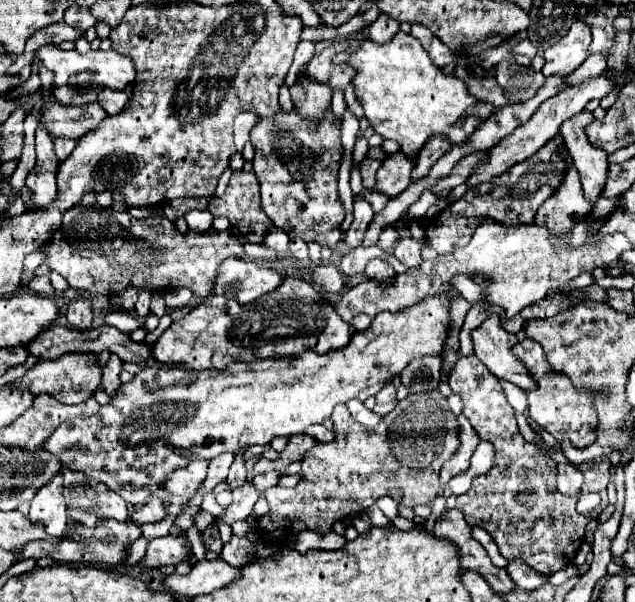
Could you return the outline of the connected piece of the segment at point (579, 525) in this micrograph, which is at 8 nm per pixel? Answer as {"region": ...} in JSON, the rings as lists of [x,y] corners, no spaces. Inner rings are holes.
{"region":[[[475,356],[459,358],[449,382],[453,394],[463,398],[463,414],[471,422],[471,426],[477,430],[481,440],[489,440],[495,446],[495,464],[485,474],[473,478],[473,484],[467,494],[457,498],[457,508],[463,510],[465,520],[471,526],[485,528],[495,542],[499,544],[501,554],[509,554],[511,560],[521,558],[527,566],[541,574],[555,574],[557,570],[565,568],[569,562],[573,562],[575,552],[581,546],[585,526],[591,518],[598,515],[609,505],[607,498],[607,485],[611,474],[609,467],[603,463],[589,465],[584,473],[582,493],[598,493],[601,496],[599,508],[589,514],[579,514],[575,510],[577,498],[561,496],[555,486],[555,464],[545,464],[541,456],[537,456],[537,450],[533,450],[531,444],[523,440],[523,436],[517,430],[517,422],[507,422],[507,398],[497,382],[495,376],[479,362]],[[523,490],[527,490],[527,498],[523,498]],[[531,490],[537,490],[537,494],[531,494]],[[507,494],[509,506],[507,512],[501,514],[501,496]],[[547,496],[547,498],[539,498]]]}

